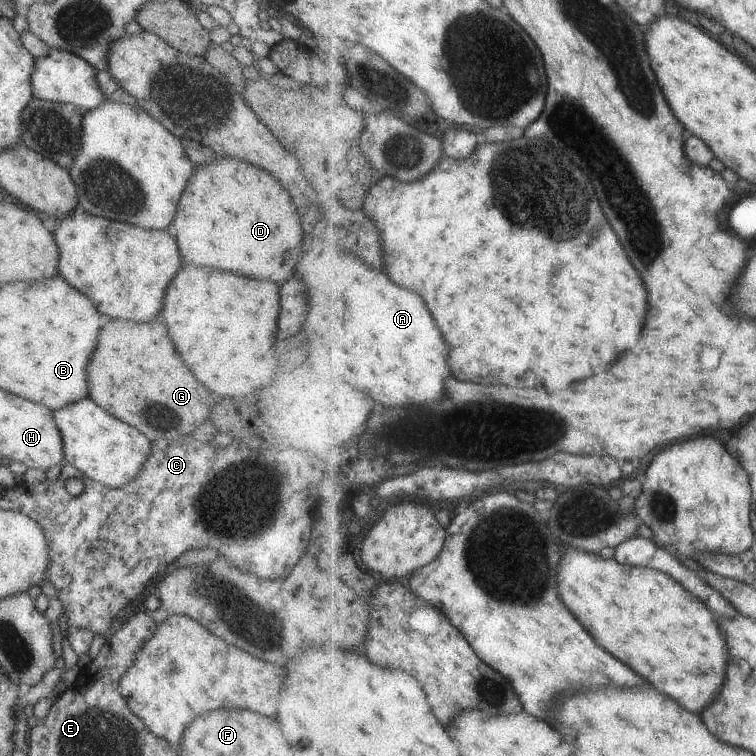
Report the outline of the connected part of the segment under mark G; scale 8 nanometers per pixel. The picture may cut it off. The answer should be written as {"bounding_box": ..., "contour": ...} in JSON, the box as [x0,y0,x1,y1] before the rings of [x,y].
{"bounding_box":[88,315,214,441],"contour":[[[159,315],[152,322],[137,323],[129,320],[110,320],[102,330],[98,338],[96,354],[92,356],[92,362],[88,366],[88,397],[99,404],[108,414],[118,420],[130,424],[139,430],[151,441],[158,438],[174,441],[180,436],[192,434],[194,426],[209,420],[210,408],[214,404],[210,390],[206,390],[194,374],[188,370],[188,366],[176,352],[174,344],[170,344],[170,334],[166,330],[166,324]]]}

